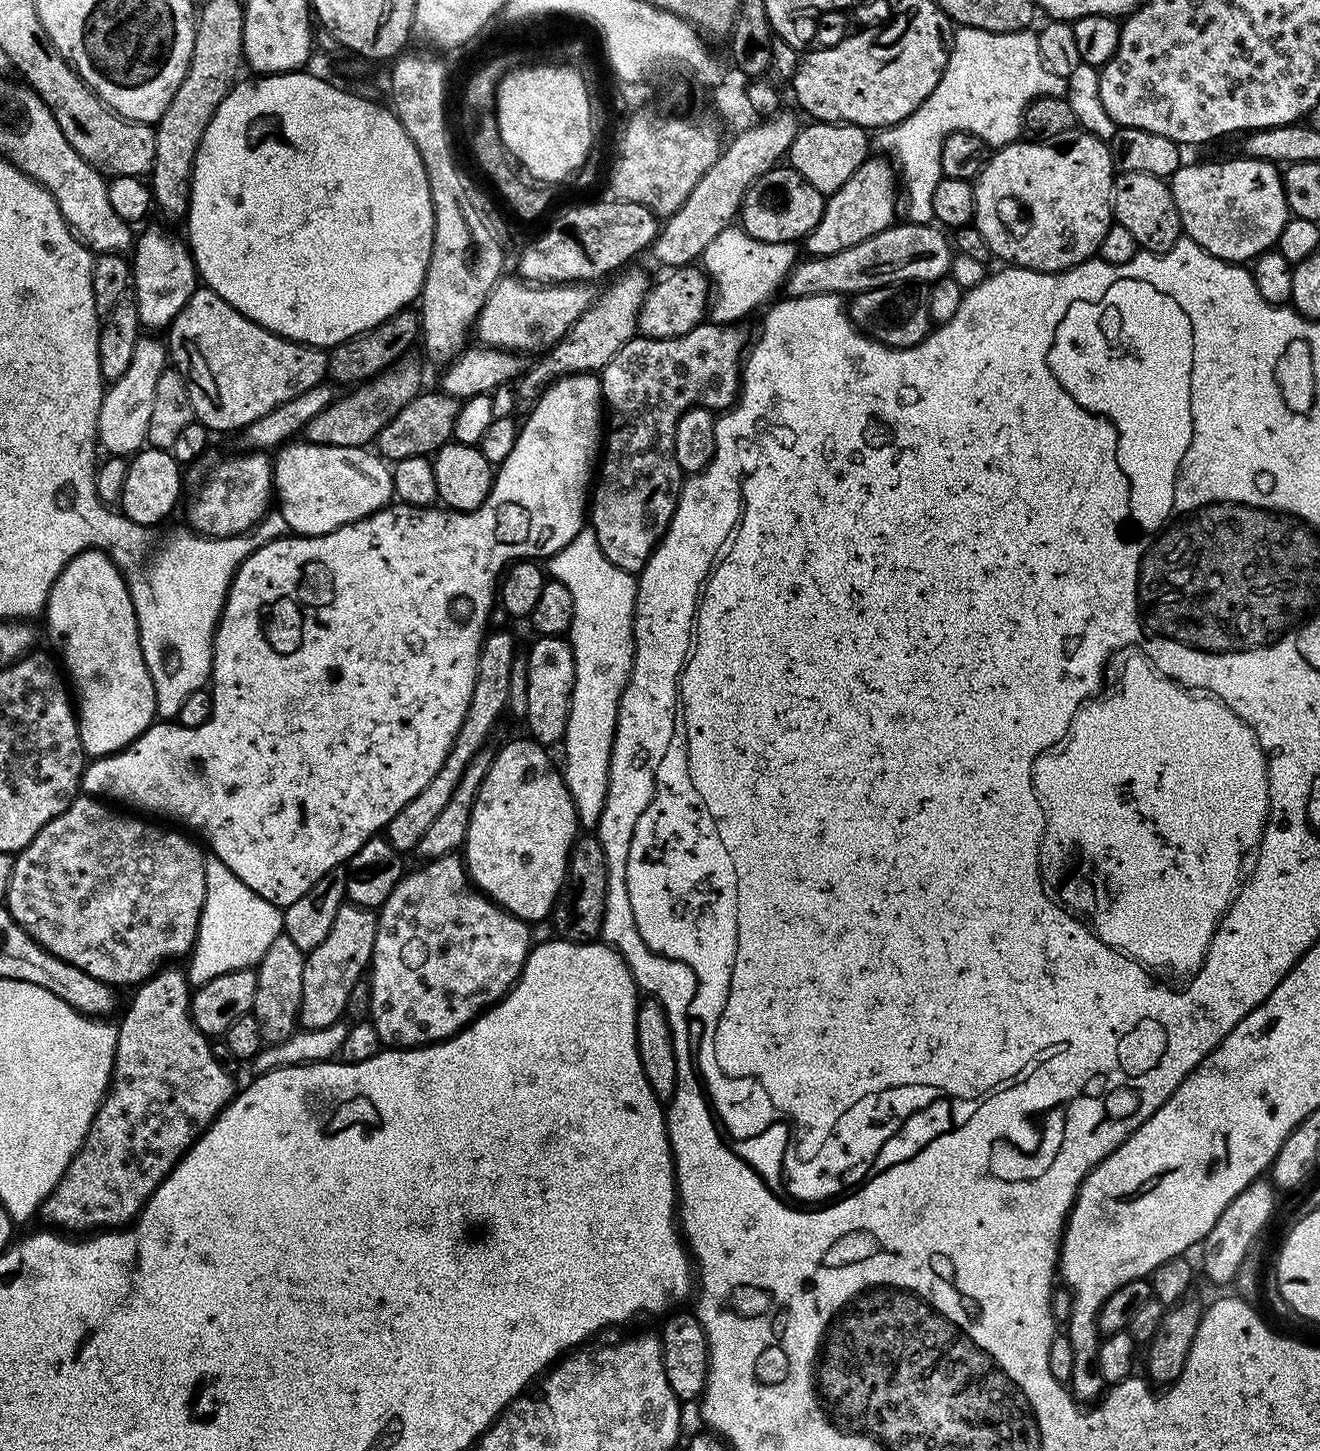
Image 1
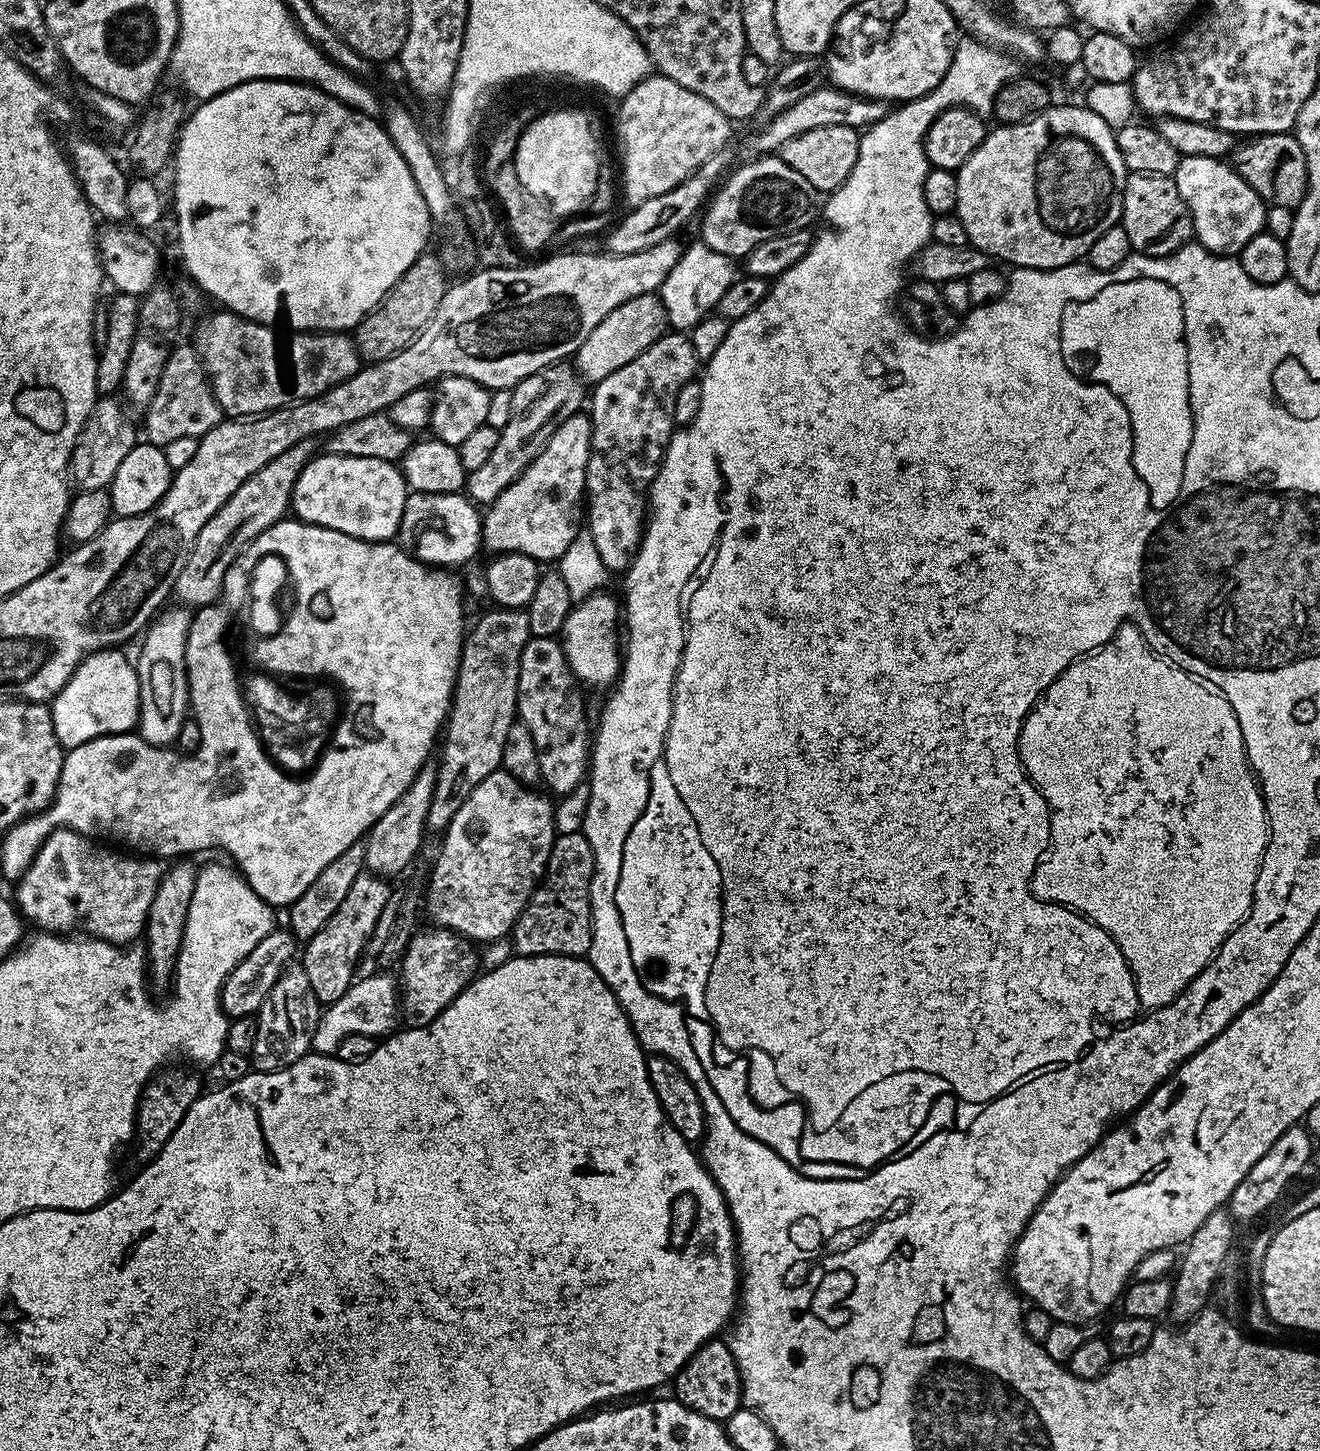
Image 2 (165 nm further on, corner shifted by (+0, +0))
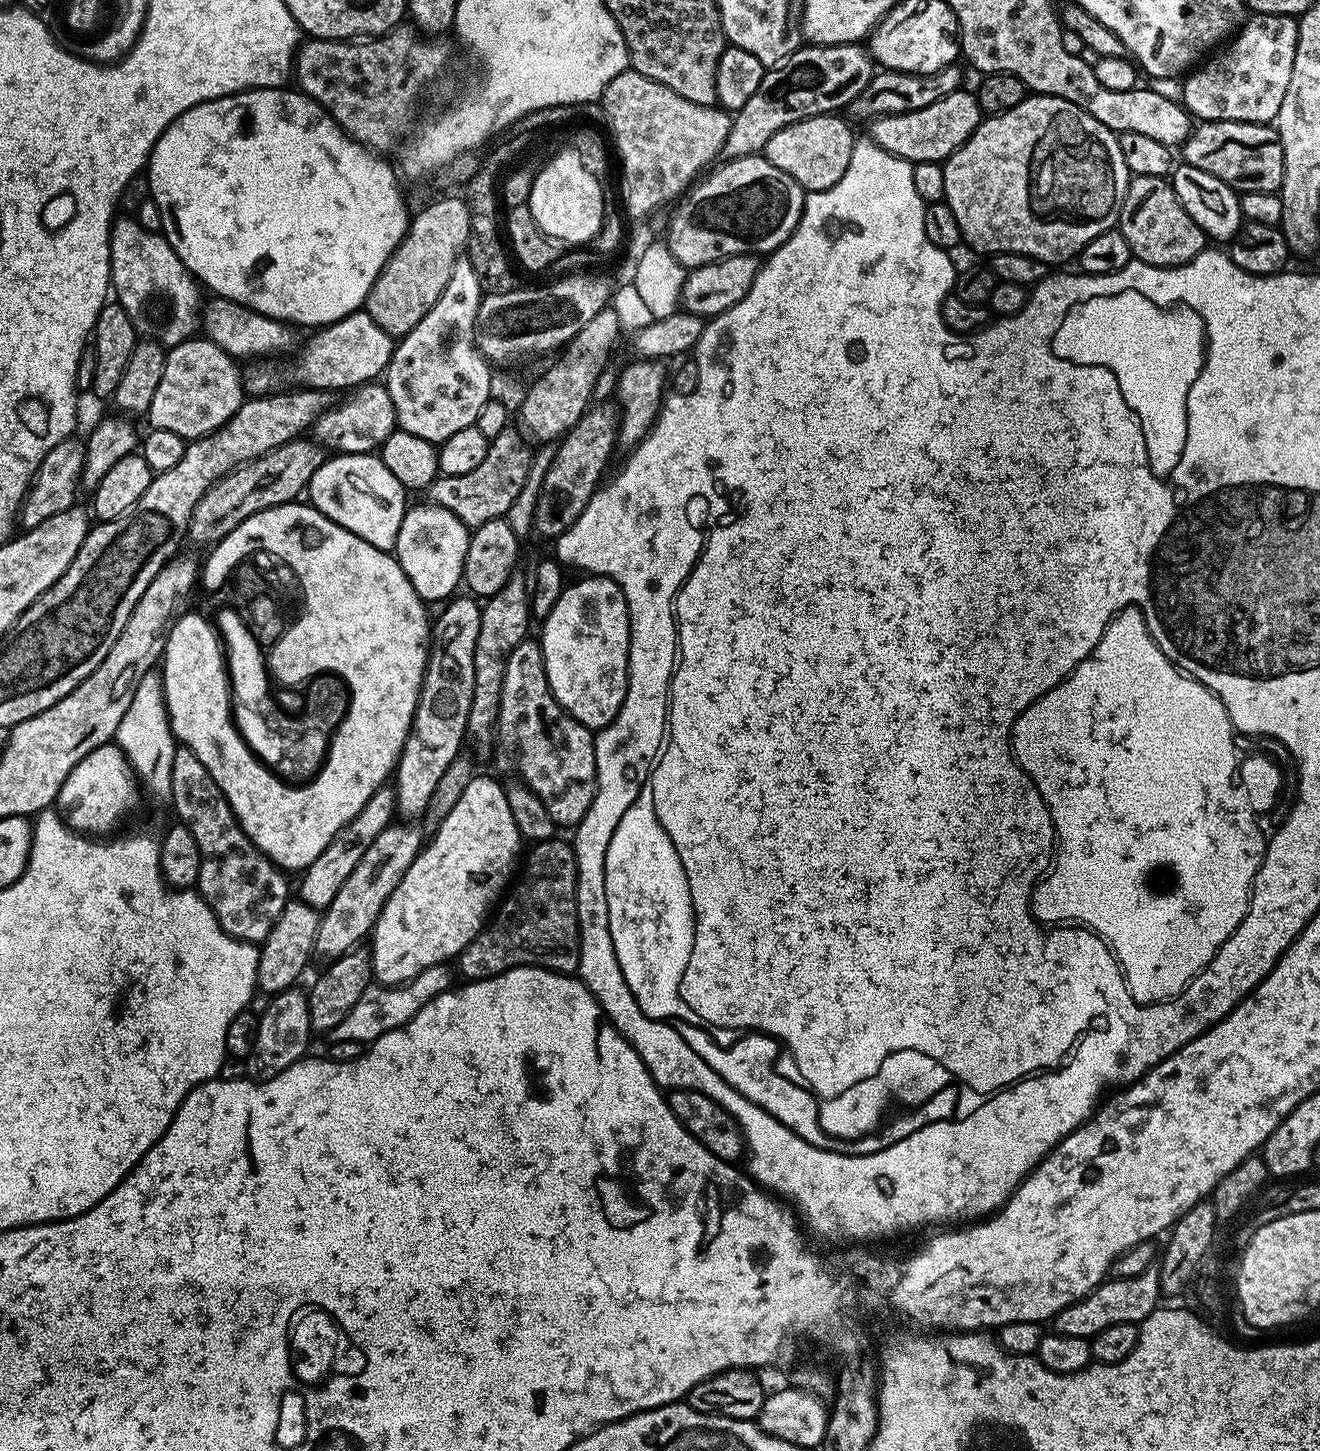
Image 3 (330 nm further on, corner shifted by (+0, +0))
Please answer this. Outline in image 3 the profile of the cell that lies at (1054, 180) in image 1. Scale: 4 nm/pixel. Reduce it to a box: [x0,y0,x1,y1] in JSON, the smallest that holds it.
[943,94,1130,266]

